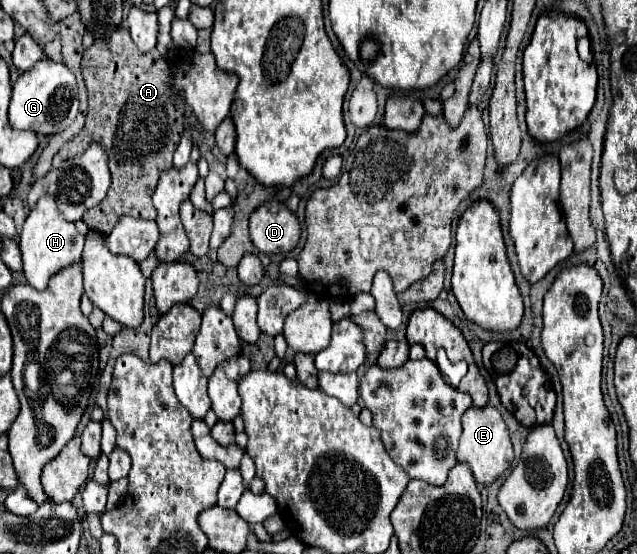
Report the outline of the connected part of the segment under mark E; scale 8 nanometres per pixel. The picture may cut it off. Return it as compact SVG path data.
M471 405L463 413L463 435L459 439L459 449L457 449L457 459L469 463L475 481L483 485L491 485L503 471L507 471L513 463L513 445L509 439L509 429L499 413L499 409L485 405L485 407L475 407Z

